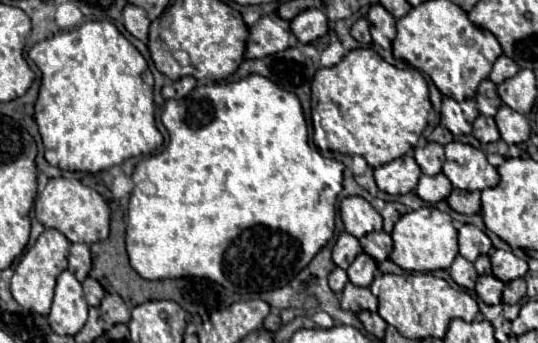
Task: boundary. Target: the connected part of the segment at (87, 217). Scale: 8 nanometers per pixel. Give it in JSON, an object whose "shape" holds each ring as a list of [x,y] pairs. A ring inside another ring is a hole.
{"shape":[[[50,179],[46,189],[38,195],[34,203],[36,219],[48,227],[58,229],[72,243],[96,243],[108,237],[110,231],[110,207],[98,191],[82,185],[78,179]]]}

